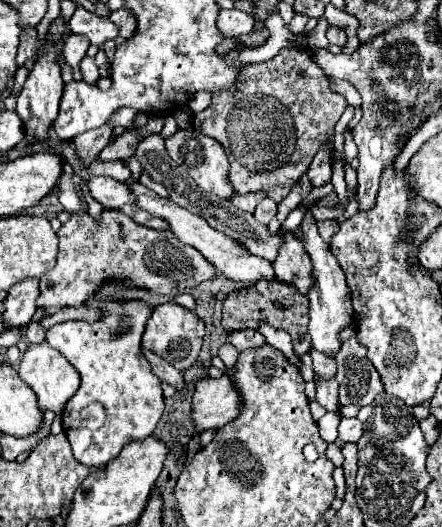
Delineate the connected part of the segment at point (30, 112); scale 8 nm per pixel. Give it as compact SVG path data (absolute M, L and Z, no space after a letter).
M60 17L54 19L54 23L50 25L50 39L52 39L52 47L46 49L46 53L36 61L34 69L30 71L30 77L18 97L18 105L16 105L16 113L18 117L22 119L22 125L24 125L24 135L26 139L34 139L34 141L40 141L44 143L50 135L50 129L54 125L54 117L58 115L58 101L62 99L62 89L64 89L64 83L62 83L62 77L60 77L60 67L56 63L56 43L62 35L70 33L66 21L62 21Z

